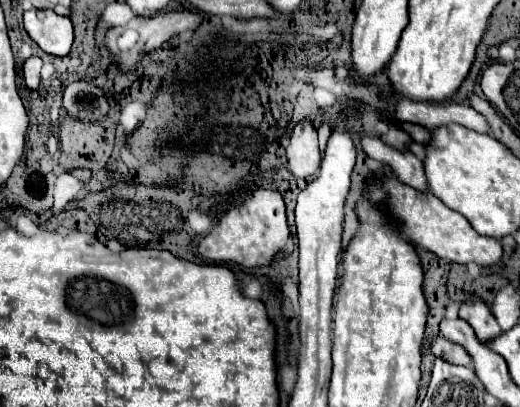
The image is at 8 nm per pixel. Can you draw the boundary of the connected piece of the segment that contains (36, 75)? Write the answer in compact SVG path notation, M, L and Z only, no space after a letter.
M30 57L24 61L24 83L28 89L38 89L40 87L40 69L42 69L42 59L40 57Z

